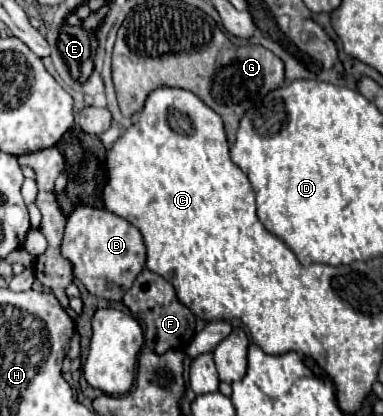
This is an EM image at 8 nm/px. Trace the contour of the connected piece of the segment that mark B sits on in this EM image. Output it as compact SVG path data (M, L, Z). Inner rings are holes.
M78 206L66 222L62 238L62 256L72 264L72 274L84 284L84 288L106 300L122 300L130 290L138 272L146 262L146 246L136 226L124 218L92 206Z

